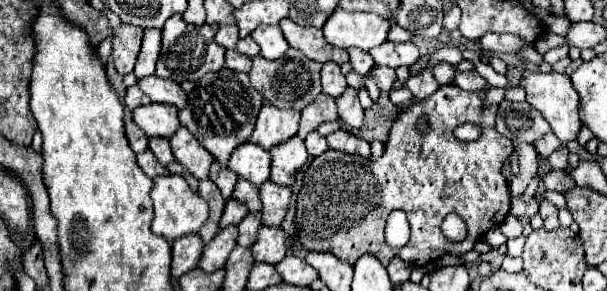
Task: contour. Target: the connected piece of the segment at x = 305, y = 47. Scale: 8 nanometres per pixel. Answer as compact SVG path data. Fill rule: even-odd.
M282 20L280 22L280 28L284 32L284 38L286 42L300 50L306 58L310 60L316 60L316 62L336 62L336 64L344 64L348 62L348 52L342 50L342 48L334 48L330 46L324 36L322 36L322 30L318 28L302 28L298 24L294 24L292 20Z

